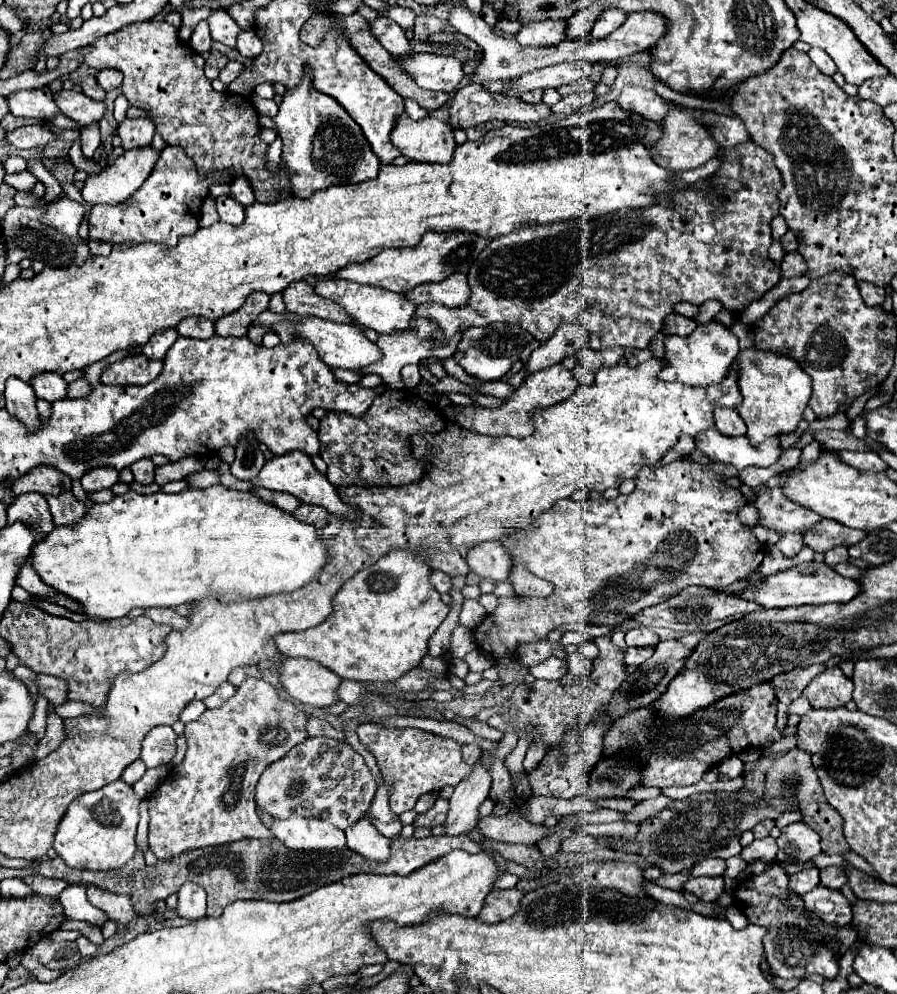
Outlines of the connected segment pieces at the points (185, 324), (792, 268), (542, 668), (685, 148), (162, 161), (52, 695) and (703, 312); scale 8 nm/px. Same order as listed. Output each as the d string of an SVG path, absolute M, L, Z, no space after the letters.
M191 316L191 318L183 318L179 322L179 334L187 336L187 338L211 338L215 334L215 324L207 318L201 316Z
M795 250L795 252L787 252L787 254L783 256L783 262L781 262L781 274L783 274L785 278L801 276L801 274L805 274L805 268L807 268L807 264L805 264L803 256L799 256L797 250Z
M551 656L551 658L547 658L547 660L543 660L543 662L535 664L535 666L531 666L529 672L531 672L535 678L543 678L543 680L559 680L559 678L565 676L567 664L565 664L565 660Z
M671 110L665 120L663 120L663 134L661 140L655 142L655 146L651 148L651 158L661 166L667 168L671 172L683 172L683 170L691 170L691 168L699 168L703 166L707 160L711 160L719 146L717 142L711 138L709 130L703 128L703 124L699 124L693 116L691 110Z
M165 146L151 176L143 186L123 204L103 206L97 204L91 208L91 240L101 240L109 244L139 244L139 242L157 242L173 248L181 236L193 234L199 228L199 208L205 200L209 186L225 182L229 176L219 172L207 180L199 176L191 158L185 156L181 148Z
M37 674L35 684L37 684L39 694L45 696L49 700L49 704L59 706L59 704L67 702L67 684L63 680L47 676L47 674Z
M713 300L713 302L705 302L705 304L701 304L699 306L699 312L695 314L695 322L697 324L709 324L711 320L713 320L713 316L717 314L721 310L721 304L717 302L717 300Z

